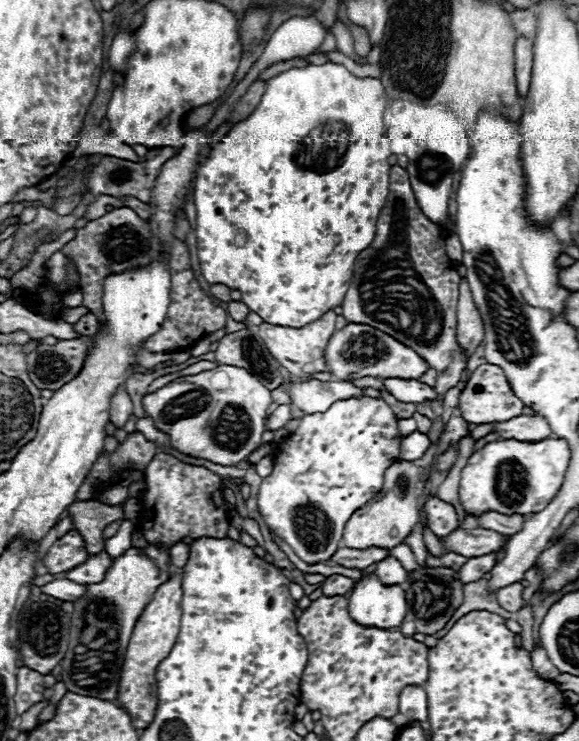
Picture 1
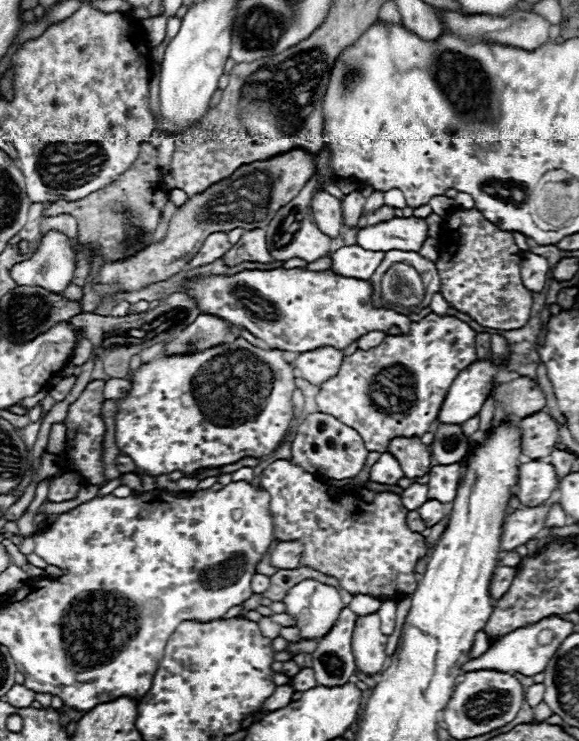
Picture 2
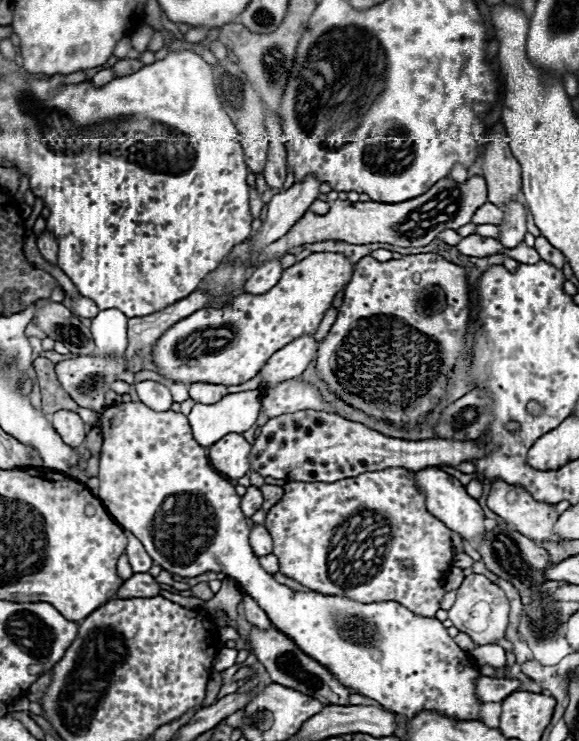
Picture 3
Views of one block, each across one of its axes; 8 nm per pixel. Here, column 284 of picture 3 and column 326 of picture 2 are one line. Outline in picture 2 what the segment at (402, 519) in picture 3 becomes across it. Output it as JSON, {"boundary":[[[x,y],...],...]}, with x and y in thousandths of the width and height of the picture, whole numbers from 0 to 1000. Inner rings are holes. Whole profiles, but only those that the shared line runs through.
{"boundary":[[[501,621],[470,623],[449,642],[449,656],[466,667],[466,694],[473,707],[473,729],[491,731],[518,731],[525,737],[518,748],[518,764],[542,767],[563,777],[577,777],[594,796],[608,804],[636,802],[653,810],[687,810],[701,802],[712,802],[722,791],[718,761],[725,753],[743,750],[750,737],[739,740],[739,729],[712,718],[701,707],[705,688],[694,683],[691,669],[680,664],[653,664],[642,677],[629,677],[611,664],[594,664],[587,669],[566,667],[566,653],[546,648],[532,637],[522,637]]]}

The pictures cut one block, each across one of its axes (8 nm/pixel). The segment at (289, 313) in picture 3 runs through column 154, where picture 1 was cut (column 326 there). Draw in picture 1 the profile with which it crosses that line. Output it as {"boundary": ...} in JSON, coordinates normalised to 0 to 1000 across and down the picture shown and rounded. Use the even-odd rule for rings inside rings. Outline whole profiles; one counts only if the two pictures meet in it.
{"boundary":[[[598,437],[591,445],[580,445],[563,464],[560,483],[566,502],[587,516],[629,507],[646,507],[660,513],[667,510],[722,513],[739,499],[739,491],[712,470],[701,470],[694,462],[680,459],[663,448],[653,448],[649,443],[639,443],[636,437]]]}

